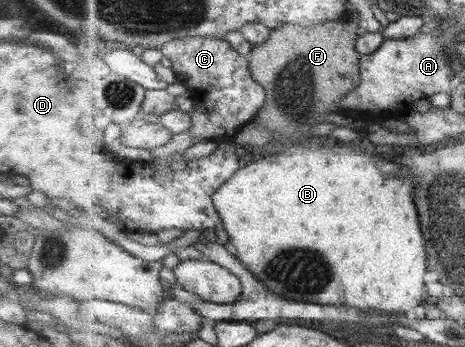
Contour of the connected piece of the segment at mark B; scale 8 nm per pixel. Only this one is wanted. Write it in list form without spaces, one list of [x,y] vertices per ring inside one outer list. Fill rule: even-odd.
[[[331,140],[319,141],[319,148],[313,148],[313,144],[293,145],[279,152],[273,152],[273,156],[261,156],[259,160],[253,160],[248,165],[241,167],[218,191],[214,194],[214,205],[222,216],[221,226],[228,232],[227,246],[239,261],[257,276],[259,281],[267,285],[271,292],[297,301],[309,301],[323,306],[352,306],[359,310],[380,310],[383,315],[411,314],[413,308],[423,304],[425,294],[425,272],[429,263],[429,254],[425,246],[425,236],[421,230],[419,214],[413,202],[414,176],[408,172],[408,168],[402,168],[393,157],[384,153],[372,152],[353,147],[355,143],[339,142],[332,145]]]

